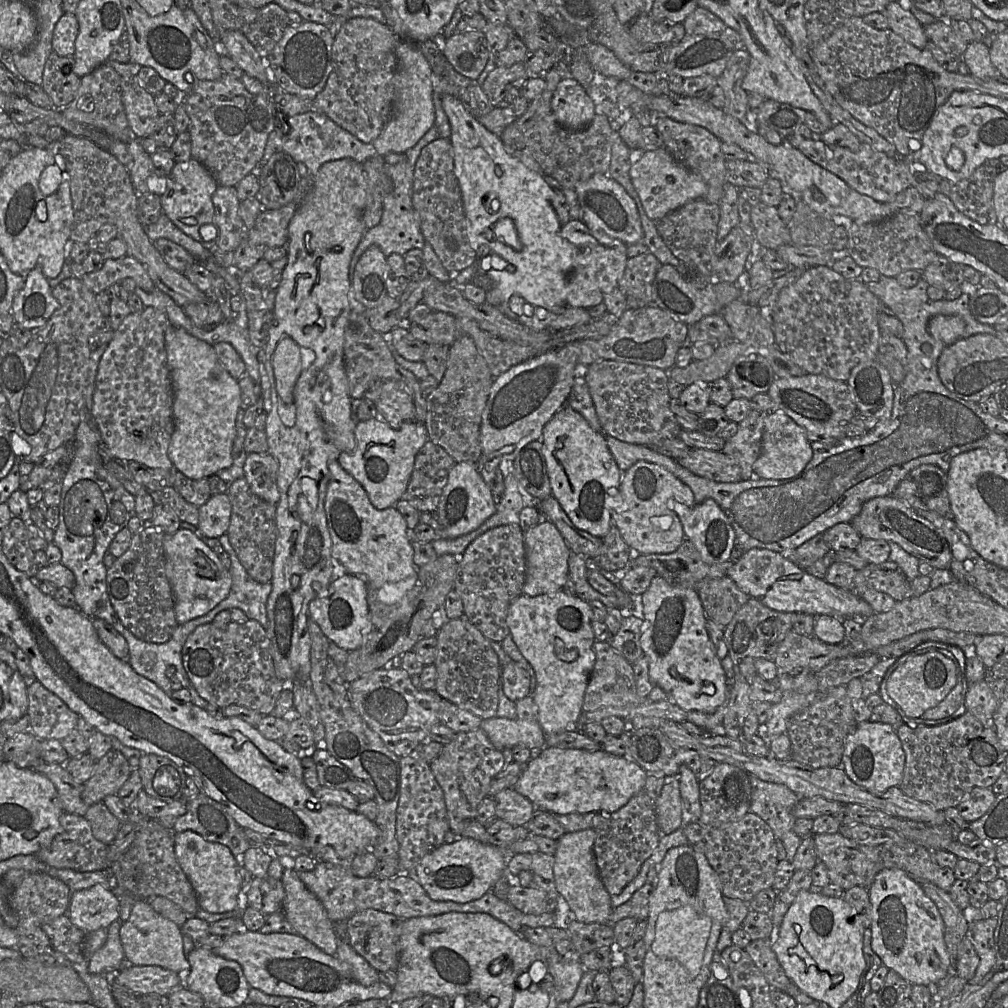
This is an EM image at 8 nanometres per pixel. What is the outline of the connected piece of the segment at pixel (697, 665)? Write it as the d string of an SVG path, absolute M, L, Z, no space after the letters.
M656 575L641 596L644 619L640 645L648 660L650 680L666 692L666 700L671 700L683 710L714 712L726 699L728 680L708 634L707 616L697 592L692 588L672 586Z

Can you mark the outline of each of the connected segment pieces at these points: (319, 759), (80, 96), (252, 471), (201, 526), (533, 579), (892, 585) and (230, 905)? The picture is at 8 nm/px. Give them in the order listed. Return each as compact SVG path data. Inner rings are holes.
M317 749L312 759L322 786L347 790L351 782L356 779L350 769L340 763L327 749Z
M102 64L83 76L75 99L68 106L59 109L66 118L98 129L127 144L134 137L122 103L121 75L108 64Z
M268 452L247 455L244 464L244 479L256 496L274 505L280 498L277 475L278 461Z
M226 493L211 495L198 508L197 530L206 537L219 538L228 530L231 516L231 504Z
M542 516L538 525L524 532L526 577L522 594L530 597L554 594L563 590L568 575L571 550L555 525Z
M887 560L857 570L852 591L860 595L864 591L876 590L890 595L895 601L901 601L911 597L910 582L898 564Z
M194 831L174 835L176 859L197 894L199 908L210 913L224 913L239 906L241 888L240 861L222 844L205 840Z

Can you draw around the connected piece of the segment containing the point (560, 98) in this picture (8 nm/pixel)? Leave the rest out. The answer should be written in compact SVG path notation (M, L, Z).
M573 78L562 79L552 97L551 113L569 130L582 130L595 116L595 108L586 89Z

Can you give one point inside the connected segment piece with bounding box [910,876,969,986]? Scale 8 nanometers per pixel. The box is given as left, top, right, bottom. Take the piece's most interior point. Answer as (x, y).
(956, 925)

